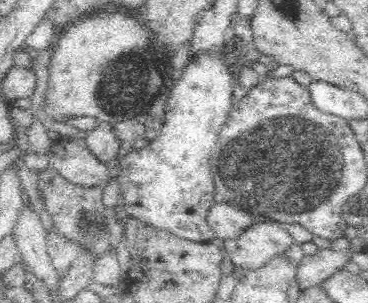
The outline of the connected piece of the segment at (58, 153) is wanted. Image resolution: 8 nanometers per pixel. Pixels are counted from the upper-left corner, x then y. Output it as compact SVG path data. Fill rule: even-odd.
M54 137L47 158L55 173L79 185L104 187L110 179L105 162L89 149L83 137Z

